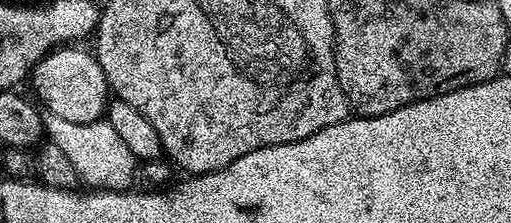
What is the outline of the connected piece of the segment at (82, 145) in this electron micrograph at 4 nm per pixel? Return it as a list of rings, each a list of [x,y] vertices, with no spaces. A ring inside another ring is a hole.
[[[44,112],[42,118],[46,136],[72,160],[80,180],[85,185],[88,184],[86,186],[119,192],[126,192],[134,186],[132,183],[137,179],[135,156],[119,138],[117,131],[109,126],[107,120],[100,119],[91,124],[75,124],[48,112]]]

